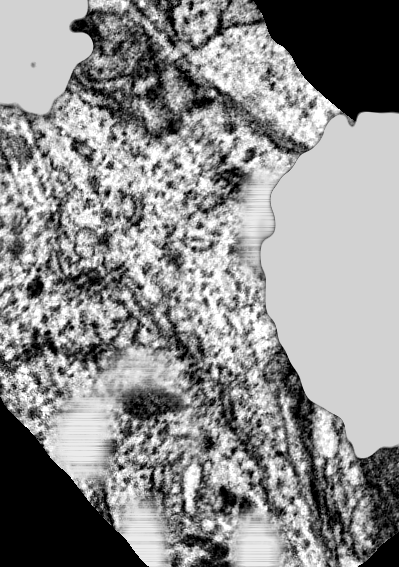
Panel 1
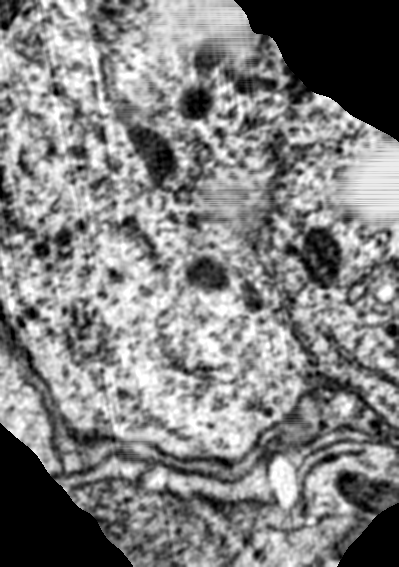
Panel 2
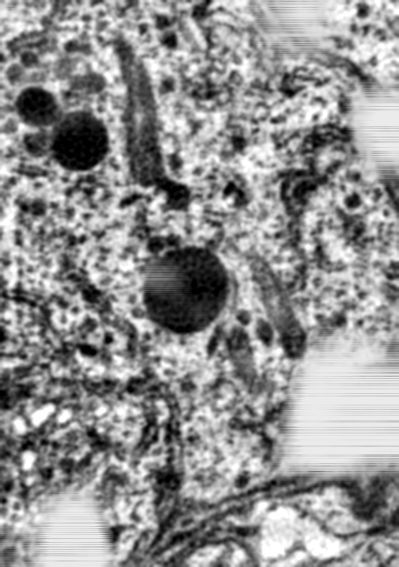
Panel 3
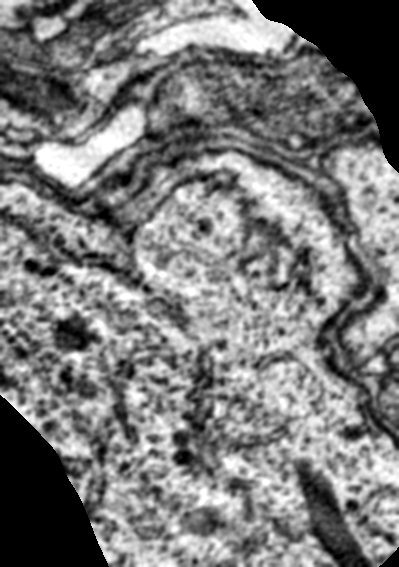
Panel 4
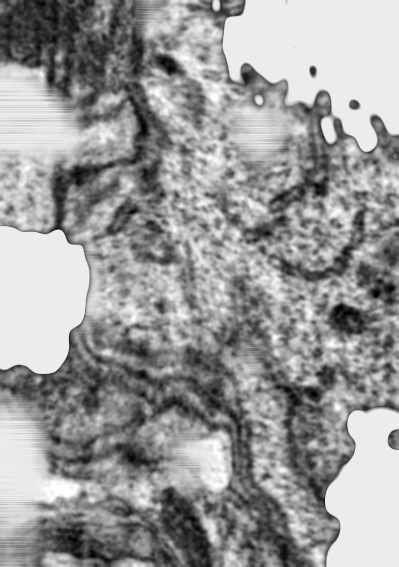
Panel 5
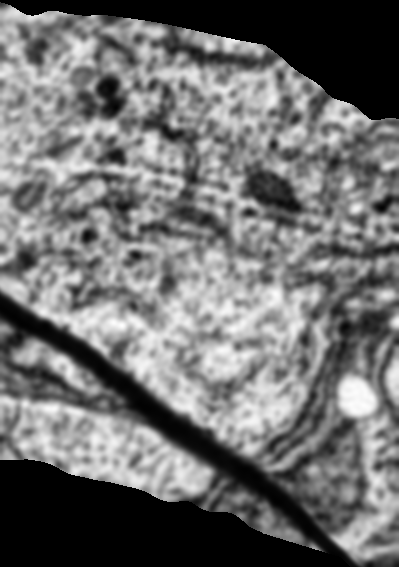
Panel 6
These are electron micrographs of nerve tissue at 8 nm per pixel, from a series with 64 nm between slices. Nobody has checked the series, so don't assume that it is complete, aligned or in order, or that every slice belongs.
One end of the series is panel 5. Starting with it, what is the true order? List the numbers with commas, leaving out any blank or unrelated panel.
5, 4, 1, 6, 2, 3

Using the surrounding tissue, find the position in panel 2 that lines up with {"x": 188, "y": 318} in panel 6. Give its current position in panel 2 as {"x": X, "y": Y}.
{"x": 187, "y": 294}

